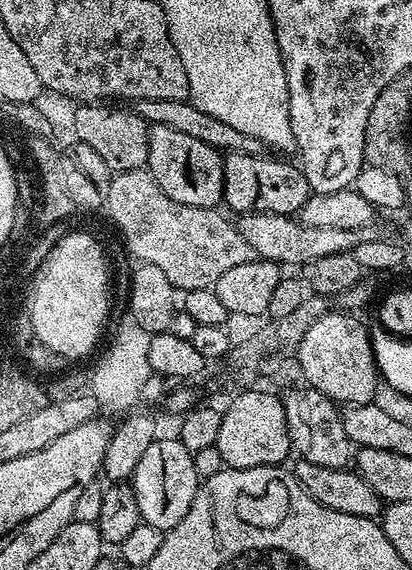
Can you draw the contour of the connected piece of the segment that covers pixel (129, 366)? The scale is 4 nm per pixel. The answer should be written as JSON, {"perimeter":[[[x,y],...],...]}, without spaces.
{"perimeter":[[[125,312],[122,313],[113,336],[91,374],[89,393],[98,403],[109,404],[111,411],[123,414],[134,409],[137,402],[140,403],[143,386],[153,376],[150,361],[147,360],[152,335]]]}

